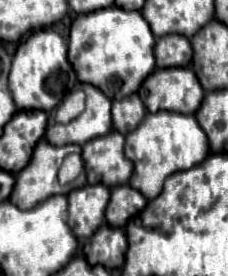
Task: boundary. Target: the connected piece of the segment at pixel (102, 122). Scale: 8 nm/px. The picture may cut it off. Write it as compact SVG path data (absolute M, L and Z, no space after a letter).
M76 85L84 93L88 93L88 107L82 115L78 115L68 125L58 125L50 119L50 125L46 129L44 139L52 145L84 145L88 139L96 139L100 135L106 135L112 129L110 119L110 99L92 85Z

